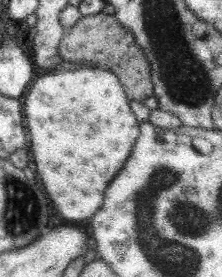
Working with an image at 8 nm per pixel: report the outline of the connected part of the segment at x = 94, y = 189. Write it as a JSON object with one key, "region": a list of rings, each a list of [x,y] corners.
{"region":[[[102,67],[47,73],[34,81],[23,101],[37,175],[55,211],[67,221],[89,219],[101,207],[109,179],[123,167],[139,135],[138,121],[113,74]]]}

